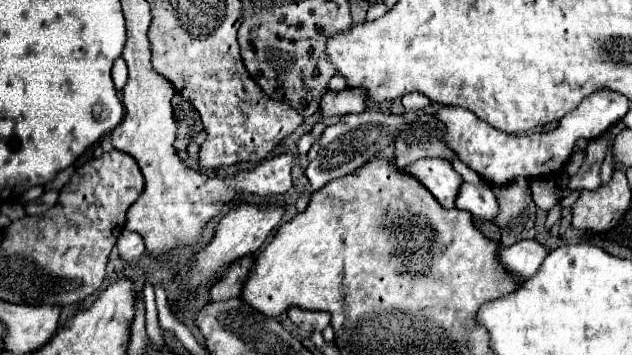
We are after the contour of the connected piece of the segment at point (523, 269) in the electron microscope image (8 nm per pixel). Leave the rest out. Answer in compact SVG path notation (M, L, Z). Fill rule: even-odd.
M520 241L512 247L498 249L498 261L506 273L510 273L518 281L530 279L538 267L542 265L548 251L536 241Z

